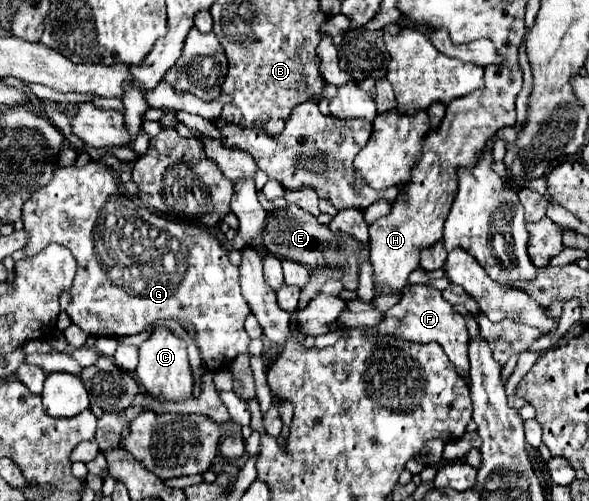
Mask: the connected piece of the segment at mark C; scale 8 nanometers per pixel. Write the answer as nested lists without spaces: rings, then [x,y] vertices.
[[[155,327],[139,345],[139,365],[135,369],[137,381],[141,383],[143,391],[159,397],[161,401],[187,401],[193,391],[193,375],[191,365],[187,359],[187,343],[177,337],[169,327]]]

